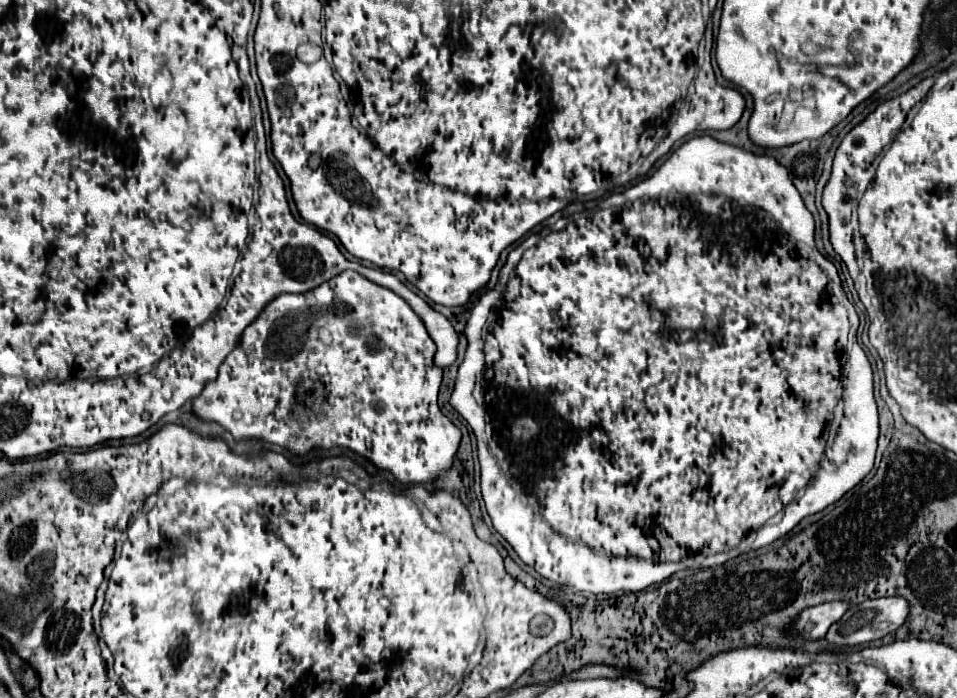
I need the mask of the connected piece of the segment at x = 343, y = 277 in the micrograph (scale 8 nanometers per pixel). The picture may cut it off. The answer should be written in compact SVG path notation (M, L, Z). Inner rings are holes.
M343 271L337 277L333 277L331 281L325 281L323 285L319 285L317 289L311 289L307 293L299 293L299 295L283 293L283 295L275 297L263 309L263 313L251 325L247 325L247 329L243 331L243 337L239 337L239 345L227 355L227 359L223 361L223 367L219 367L219 377L215 381L207 381L207 385L203 387L203 393L199 397L191 399L191 407L193 407L193 413L201 421L219 423L221 427L225 427L233 435L235 441L259 439L259 441L267 441L267 443L275 443L279 447L285 447L293 455L305 455L311 449L345 447L345 449L365 457L377 469L393 473L397 477L397 481L429 483L453 467L453 457L455 457L459 441L461 441L461 431L449 421L449 418L437 405L437 393L439 393L443 371L433 363L433 355L435 355L435 343L429 337L429 333L425 331L423 321L413 313L413 309L399 295L395 295L393 291L389 291L381 285L371 283L369 279L361 277L355 271ZM317 377L323 379L327 383L327 389L333 393L333 403L325 403L325 413L311 413L309 407L301 403L303 395L313 389L313 381Z

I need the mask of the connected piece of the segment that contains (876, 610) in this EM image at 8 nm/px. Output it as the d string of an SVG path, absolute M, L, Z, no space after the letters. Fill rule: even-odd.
M883 597L883 599L867 599L859 605L853 605L835 625L831 625L831 629L825 635L825 641L835 645L835 647L843 647L843 645L861 645L861 643L869 643L873 639L881 639L887 633L897 631L903 623L905 617L909 615L909 605L903 597Z

